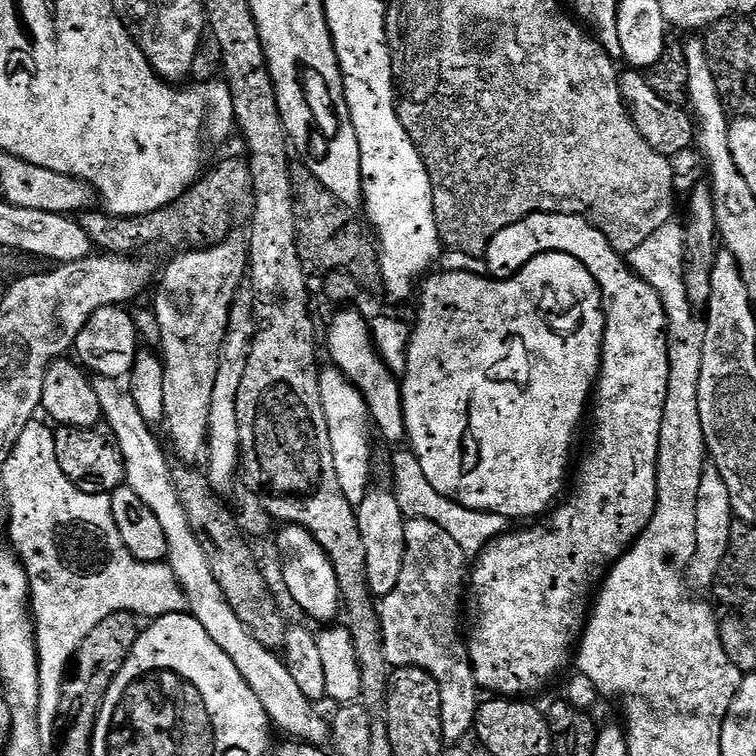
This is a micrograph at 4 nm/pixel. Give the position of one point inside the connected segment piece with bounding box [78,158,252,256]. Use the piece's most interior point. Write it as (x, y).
(202, 216)

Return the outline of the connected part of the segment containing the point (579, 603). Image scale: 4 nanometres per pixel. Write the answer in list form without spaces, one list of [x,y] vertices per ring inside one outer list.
[[[539,212],[538,214],[530,214],[526,218],[522,218],[518,222],[514,222],[510,226],[506,226],[502,230],[498,230],[498,234],[494,234],[494,238],[490,242],[490,246],[484,251],[482,257],[483,263],[488,263],[488,269],[486,269],[487,275],[492,278],[507,278],[509,276],[515,276],[520,269],[525,268],[528,263],[535,258],[535,256],[541,256],[547,252],[561,252],[562,254],[570,254],[573,256],[582,267],[596,279],[596,284],[600,288],[600,294],[604,298],[604,356],[600,359],[600,378],[596,381],[596,387],[594,389],[594,399],[590,404],[590,424],[592,420],[592,445],[588,448],[588,453],[585,454],[584,460],[580,464],[580,473],[575,473],[574,484],[576,480],[576,496],[569,495],[567,497],[568,504],[561,503],[559,506],[553,507],[551,509],[550,515],[543,522],[536,522],[533,528],[524,528],[521,532],[515,532],[515,530],[509,530],[502,536],[497,536],[496,539],[492,540],[488,544],[484,545],[484,551],[480,553],[479,556],[475,557],[474,567],[470,572],[470,603],[467,605],[466,612],[472,615],[472,629],[467,629],[466,632],[466,643],[468,646],[468,657],[472,663],[472,669],[476,675],[476,683],[485,693],[488,694],[499,694],[504,698],[528,698],[533,694],[531,692],[540,692],[568,663],[572,660],[572,652],[574,656],[574,649],[577,647],[578,641],[581,636],[584,635],[584,625],[588,619],[588,614],[590,611],[590,597],[593,595],[594,589],[601,583],[602,577],[605,575],[606,569],[615,564],[632,544],[638,539],[638,537],[644,533],[646,526],[654,518],[654,510],[656,509],[656,499],[658,498],[658,474],[656,473],[656,467],[658,466],[658,454],[660,453],[660,431],[662,430],[662,414],[664,413],[664,407],[666,406],[666,394],[668,393],[668,379],[670,378],[670,362],[668,361],[668,320],[667,314],[664,313],[662,298],[659,296],[659,291],[650,286],[644,281],[636,272],[632,271],[629,267],[627,259],[621,253],[614,250],[614,246],[610,246],[610,242],[606,242],[606,238],[600,233],[596,227],[594,227],[589,220],[584,220],[580,216],[567,216],[566,214],[558,214],[557,212]]]

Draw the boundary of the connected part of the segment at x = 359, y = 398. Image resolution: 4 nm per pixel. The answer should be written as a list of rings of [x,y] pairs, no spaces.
[[[328,366],[320,373],[320,397],[326,414],[326,426],[330,430],[330,446],[334,450],[334,470],[338,470],[338,482],[342,486],[342,494],[346,494],[346,502],[358,506],[368,497],[372,480],[372,436],[374,440],[374,425],[368,414],[368,404],[359,388],[337,370],[335,366]]]

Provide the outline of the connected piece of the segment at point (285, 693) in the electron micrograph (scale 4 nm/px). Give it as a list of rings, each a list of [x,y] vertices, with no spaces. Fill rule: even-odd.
[[[96,378],[92,380],[94,390],[98,394],[100,414],[103,423],[114,434],[124,459],[124,479],[126,487],[134,490],[148,509],[158,518],[158,526],[162,526],[162,534],[166,534],[168,555],[166,563],[172,567],[178,578],[180,587],[184,589],[188,599],[187,611],[202,626],[206,626],[206,634],[222,646],[222,650],[238,666],[238,674],[246,678],[246,686],[258,694],[258,702],[266,710],[269,721],[277,729],[295,738],[297,741],[313,746],[324,746],[330,740],[330,724],[316,713],[317,705],[298,690],[298,682],[284,665],[283,659],[273,649],[262,646],[246,626],[234,614],[230,602],[226,602],[226,594],[222,594],[222,586],[218,586],[218,578],[214,578],[214,570],[210,570],[210,562],[206,562],[206,550],[198,542],[190,522],[186,518],[186,510],[182,510],[182,502],[178,498],[178,490],[172,481],[173,465],[168,464],[168,458],[160,446],[160,440],[155,436],[153,425],[142,418],[138,406],[134,406],[131,391],[120,389],[121,385],[114,380]]]

